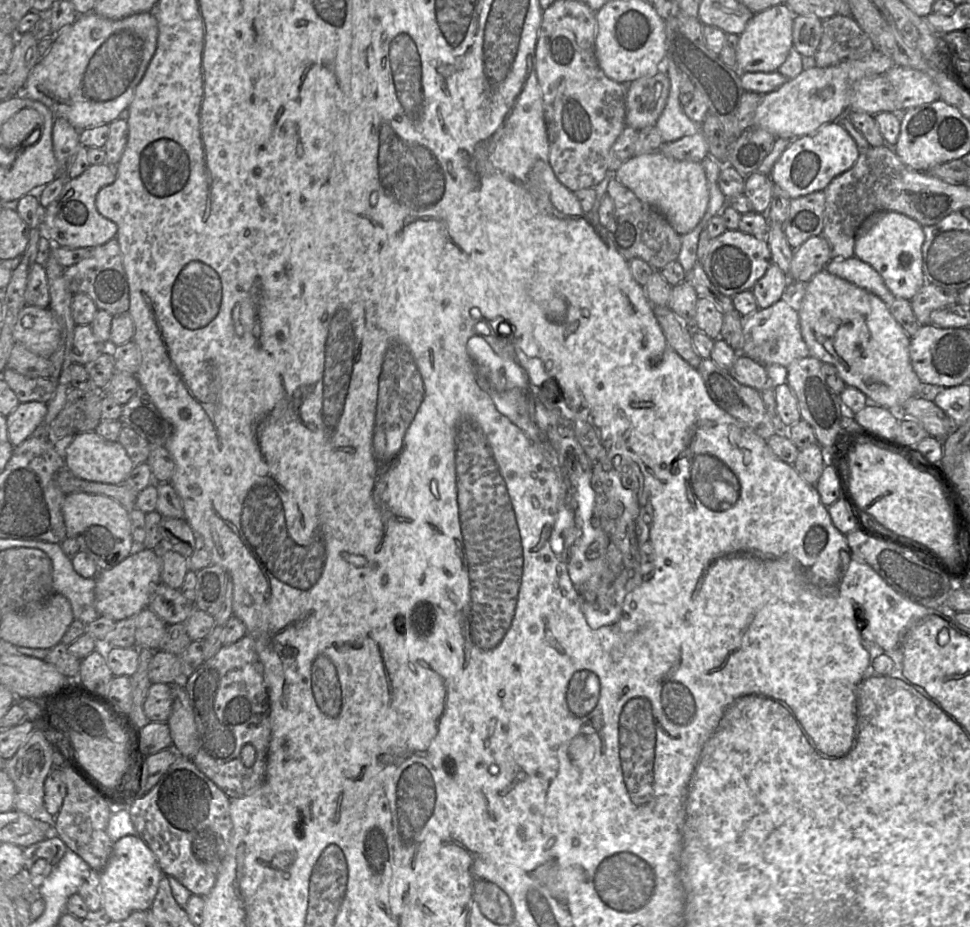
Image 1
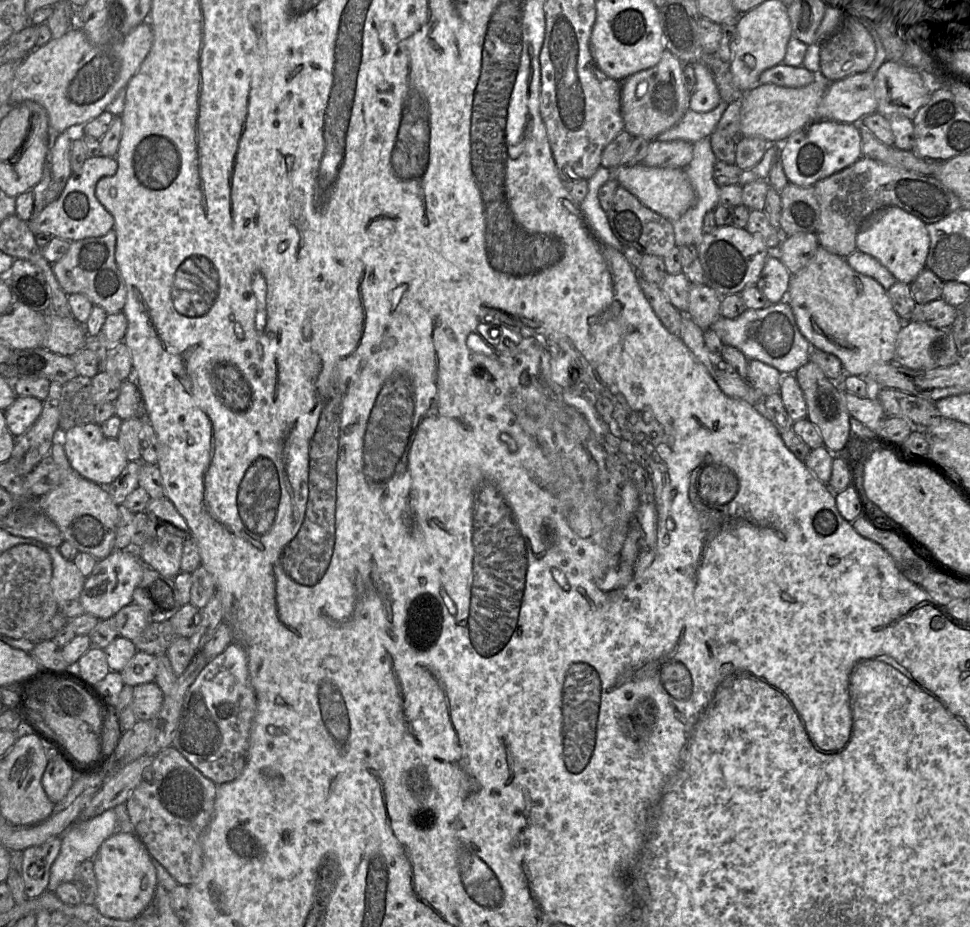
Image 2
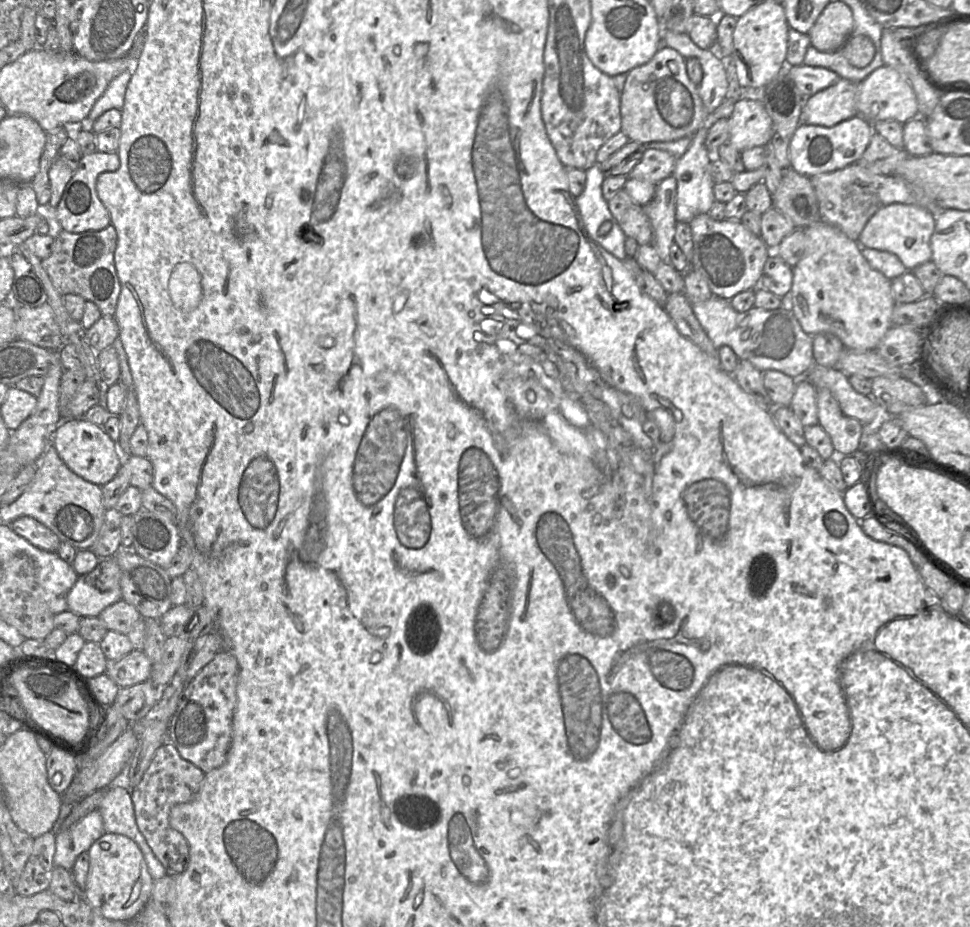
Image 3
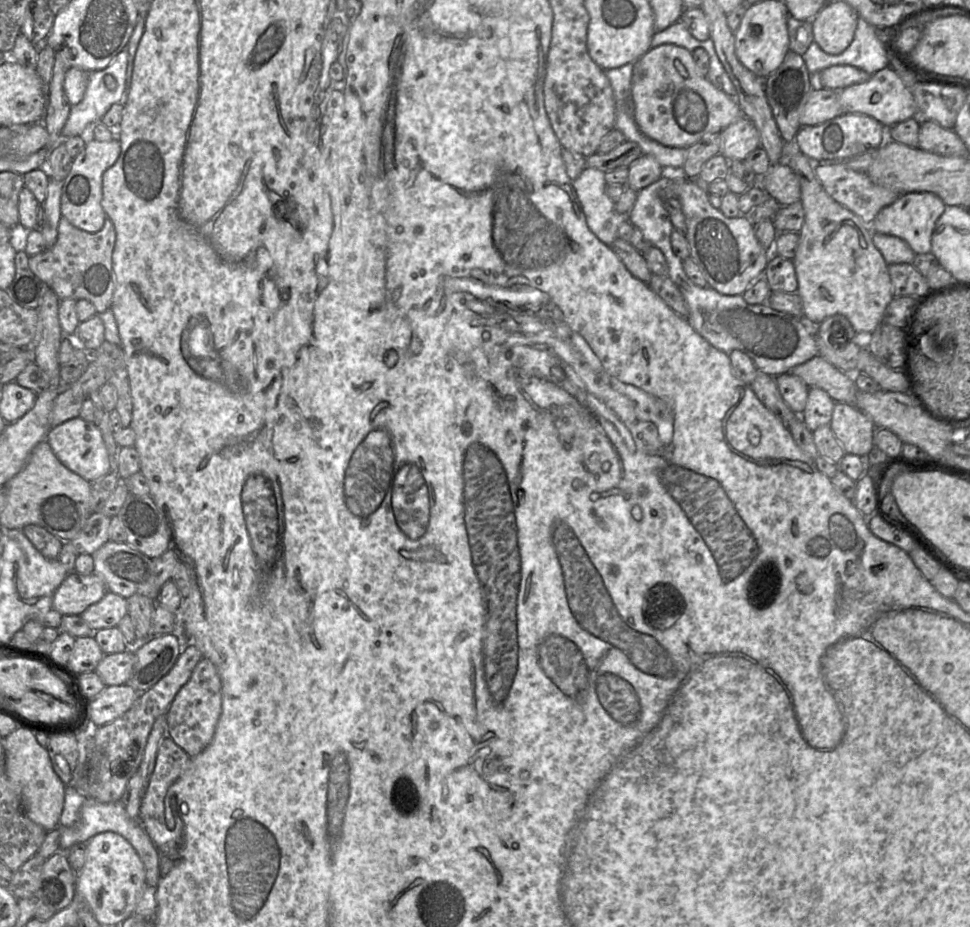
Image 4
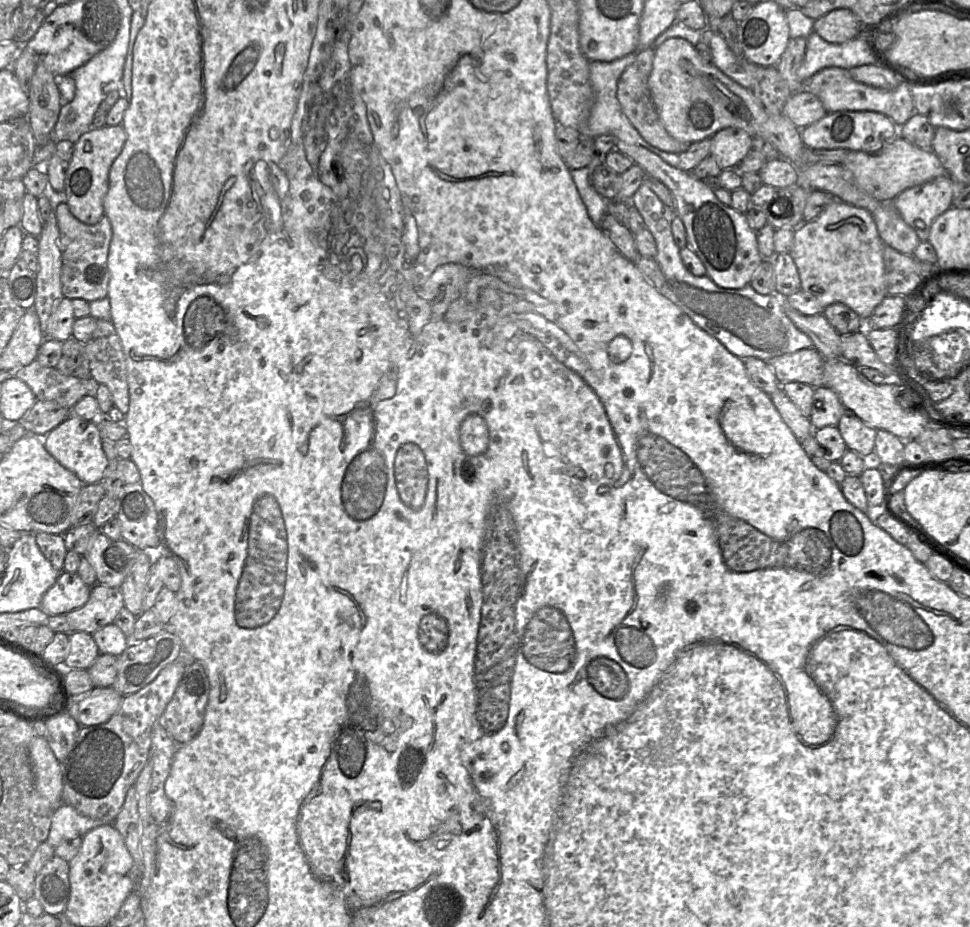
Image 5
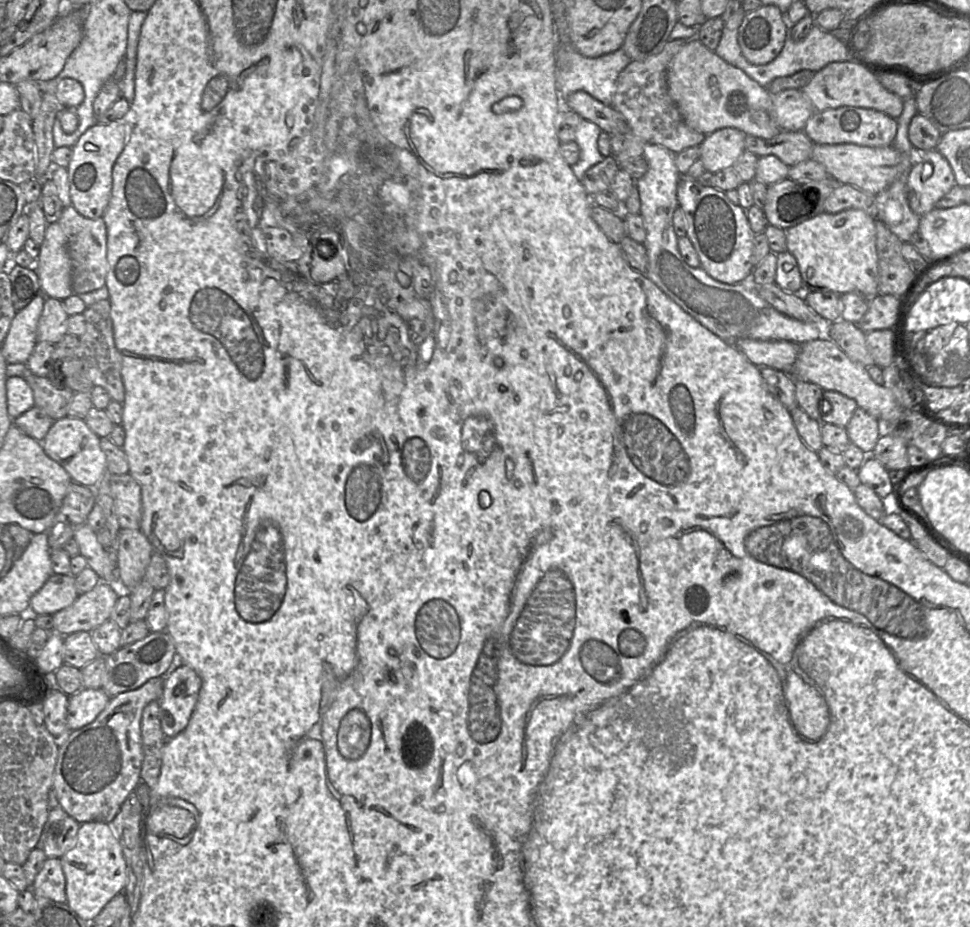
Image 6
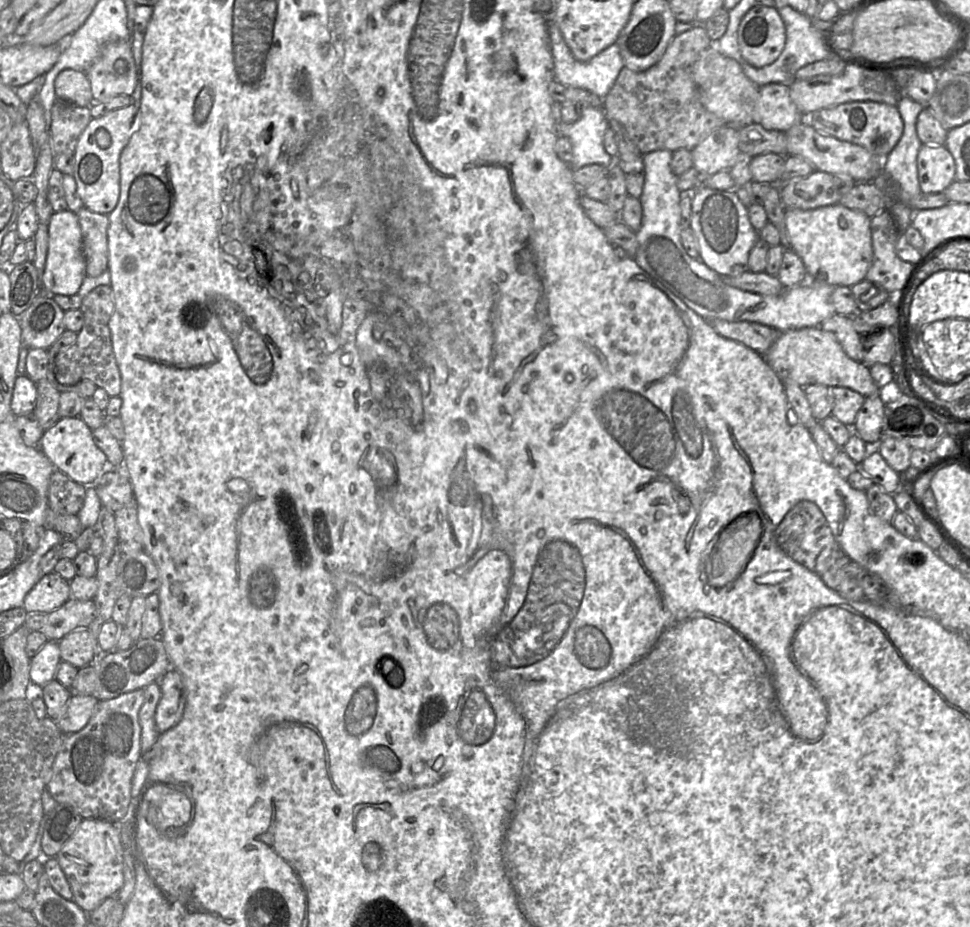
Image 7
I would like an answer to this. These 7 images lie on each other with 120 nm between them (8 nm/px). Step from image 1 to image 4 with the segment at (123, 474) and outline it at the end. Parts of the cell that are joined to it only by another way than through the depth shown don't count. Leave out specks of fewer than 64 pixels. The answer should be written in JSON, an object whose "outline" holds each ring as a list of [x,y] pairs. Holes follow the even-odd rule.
{"outline":[[[80,416],[52,427],[47,434],[46,441],[65,467],[91,484],[107,475],[111,470],[108,451],[101,431],[95,423],[85,421]]]}

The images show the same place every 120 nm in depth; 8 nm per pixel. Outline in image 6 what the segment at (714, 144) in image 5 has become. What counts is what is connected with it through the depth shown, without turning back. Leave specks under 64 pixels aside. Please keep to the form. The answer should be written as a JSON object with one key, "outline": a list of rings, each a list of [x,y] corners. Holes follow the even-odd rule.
{"outline":[[[732,127],[721,128],[706,135],[699,145],[699,159],[705,170],[715,173],[732,168],[745,151],[745,137],[746,134]]]}

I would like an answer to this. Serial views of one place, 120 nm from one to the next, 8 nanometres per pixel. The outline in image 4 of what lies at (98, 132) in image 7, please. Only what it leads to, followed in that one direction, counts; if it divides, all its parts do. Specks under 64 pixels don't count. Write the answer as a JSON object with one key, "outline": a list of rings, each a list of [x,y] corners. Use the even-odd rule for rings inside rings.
{"outline":[[[119,140],[87,142],[74,158],[72,168],[63,182],[61,195],[61,214],[75,227],[90,233],[102,229],[107,218],[102,207],[102,178],[104,172],[113,166],[121,152]]]}

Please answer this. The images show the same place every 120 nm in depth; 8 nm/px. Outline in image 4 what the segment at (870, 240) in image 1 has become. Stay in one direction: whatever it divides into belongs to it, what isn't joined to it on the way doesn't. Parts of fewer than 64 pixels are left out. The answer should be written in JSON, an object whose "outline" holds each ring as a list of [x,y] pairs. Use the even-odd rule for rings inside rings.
{"outline":[[[911,192],[898,197],[892,204],[884,207],[875,217],[871,228],[874,232],[898,237],[905,241],[915,254],[931,252],[931,237],[936,221],[946,205],[942,199],[931,192]]]}

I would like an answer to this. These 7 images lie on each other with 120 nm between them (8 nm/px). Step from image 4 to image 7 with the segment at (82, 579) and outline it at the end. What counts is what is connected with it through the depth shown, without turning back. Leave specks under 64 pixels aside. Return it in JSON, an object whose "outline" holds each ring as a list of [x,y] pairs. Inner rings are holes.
{"outline":[[[52,572],[40,578],[24,598],[23,608],[27,613],[48,614],[71,598],[69,582]]]}

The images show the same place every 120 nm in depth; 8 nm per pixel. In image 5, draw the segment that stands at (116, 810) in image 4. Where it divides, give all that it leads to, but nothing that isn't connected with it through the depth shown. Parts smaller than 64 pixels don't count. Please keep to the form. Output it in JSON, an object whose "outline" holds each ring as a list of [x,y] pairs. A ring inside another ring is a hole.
{"outline":[[[62,804],[53,812],[52,819],[51,819],[51,827],[46,842],[48,842],[53,848],[55,848],[65,840],[75,838],[75,837],[83,837],[90,830],[104,824],[113,824],[113,823],[105,823],[100,820],[83,816],[79,814],[74,807],[67,804]]]}

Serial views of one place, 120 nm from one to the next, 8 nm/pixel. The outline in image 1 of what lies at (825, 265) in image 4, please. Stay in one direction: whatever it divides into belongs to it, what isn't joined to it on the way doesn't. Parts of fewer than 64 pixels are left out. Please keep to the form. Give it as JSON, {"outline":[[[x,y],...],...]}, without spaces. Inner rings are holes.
{"outline":[[[823,269],[807,282],[805,295],[800,303],[795,304],[795,309],[798,311],[801,334],[810,356],[833,365],[846,386],[859,389],[877,405],[900,415],[901,406],[908,398],[916,395],[921,381],[910,361],[911,338],[894,319],[883,300]]]}

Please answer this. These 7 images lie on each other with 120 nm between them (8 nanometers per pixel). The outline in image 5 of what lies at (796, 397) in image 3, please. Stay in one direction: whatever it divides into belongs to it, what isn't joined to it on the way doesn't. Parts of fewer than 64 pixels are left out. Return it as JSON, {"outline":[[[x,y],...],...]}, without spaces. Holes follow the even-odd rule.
{"outline":[[[820,386],[815,388],[814,401],[821,400],[823,407],[820,410],[814,408],[809,417],[814,429],[821,429],[826,426],[837,426],[845,407],[841,403],[838,395],[827,386]]]}

